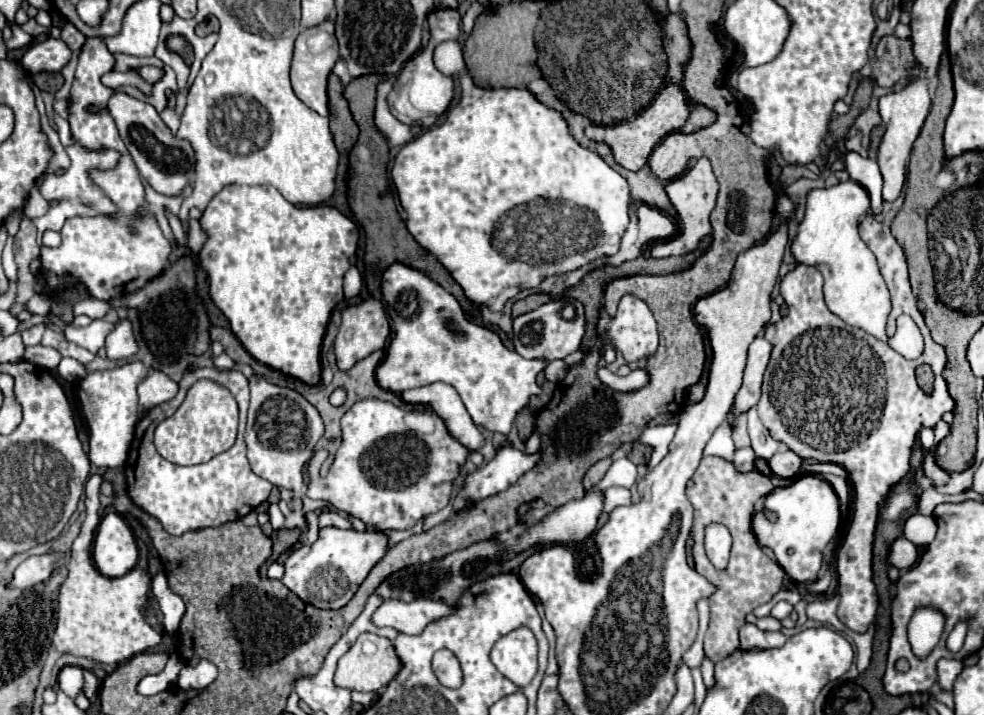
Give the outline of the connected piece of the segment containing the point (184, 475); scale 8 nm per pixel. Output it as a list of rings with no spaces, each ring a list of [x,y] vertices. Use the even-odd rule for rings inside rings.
[[[196,368],[196,370],[186,370],[182,374],[182,380],[178,382],[180,390],[178,394],[154,408],[150,408],[140,420],[138,426],[134,428],[134,442],[130,444],[130,454],[126,460],[124,476],[126,476],[126,492],[130,500],[142,508],[146,514],[154,516],[160,520],[164,530],[170,530],[172,536],[182,536],[184,532],[190,530],[200,530],[200,528],[212,528],[220,526],[232,520],[238,520],[252,512],[260,502],[264,502],[274,488],[270,482],[264,478],[258,478],[248,464],[246,456],[246,442],[244,442],[244,428],[246,428],[246,410],[248,410],[248,380],[242,372],[238,370],[216,370],[216,368]],[[210,378],[212,382],[222,382],[232,394],[234,400],[238,402],[240,408],[240,426],[238,426],[238,438],[236,444],[222,452],[220,456],[214,456],[206,464],[196,464],[196,466],[176,466],[168,464],[158,452],[152,442],[154,428],[158,422],[168,418],[170,414],[176,412],[176,408],[182,404],[188,388],[202,380]]]

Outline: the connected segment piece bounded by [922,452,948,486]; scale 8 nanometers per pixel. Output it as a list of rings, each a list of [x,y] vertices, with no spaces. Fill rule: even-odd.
[[[930,452],[924,456],[922,468],[924,468],[926,478],[930,478],[934,486],[944,486],[948,482],[948,472],[944,472],[940,466],[936,466],[936,462],[932,460],[932,454]]]

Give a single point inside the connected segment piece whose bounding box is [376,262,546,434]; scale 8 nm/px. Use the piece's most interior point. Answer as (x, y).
(432, 341)

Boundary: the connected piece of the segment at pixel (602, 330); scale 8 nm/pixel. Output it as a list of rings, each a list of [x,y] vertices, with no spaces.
[[[626,294],[620,304],[618,304],[618,314],[616,318],[610,318],[604,310],[604,306],[600,308],[600,318],[598,318],[598,324],[596,324],[596,330],[602,338],[602,356],[604,356],[604,362],[606,364],[612,364],[614,358],[616,358],[616,352],[620,352],[626,362],[638,362],[638,360],[644,360],[648,356],[652,356],[658,348],[658,332],[656,332],[656,322],[654,322],[654,316],[650,312],[650,308],[636,296],[632,294]]]

